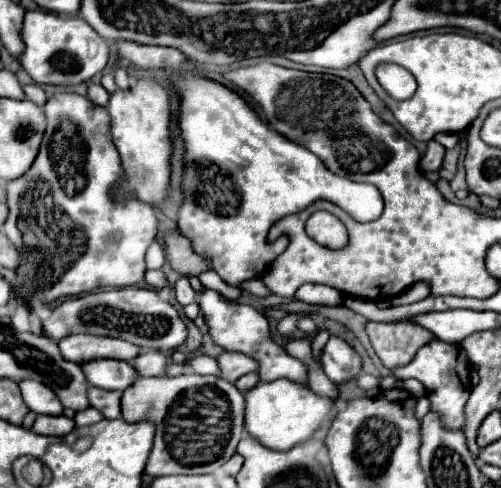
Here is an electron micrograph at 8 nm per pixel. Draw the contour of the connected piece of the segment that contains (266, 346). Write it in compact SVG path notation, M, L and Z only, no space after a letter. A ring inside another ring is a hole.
M203 289L203 293L199 295L199 307L201 307L205 323L209 327L209 335L215 345L223 347L225 351L245 351L245 355L251 355L251 359L259 359L257 375L261 381L267 383L267 381L285 377L299 385L307 385L307 371L309 371L307 363L291 357L289 353L285 353L283 347L279 347L271 339L269 321L265 315L261 315L259 311L255 311L249 305L227 301L213 289Z

